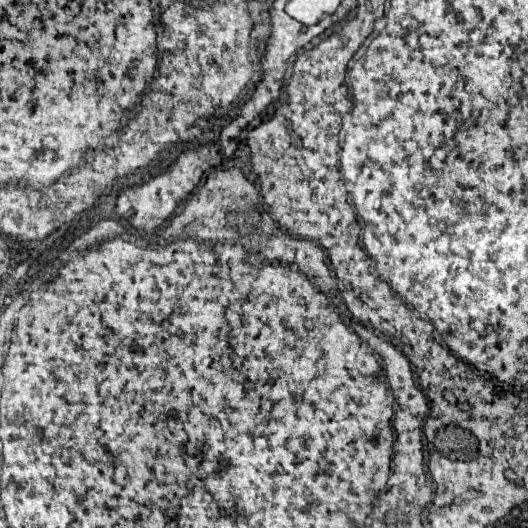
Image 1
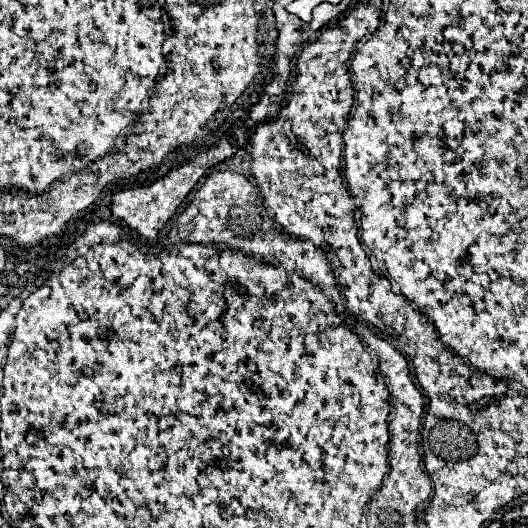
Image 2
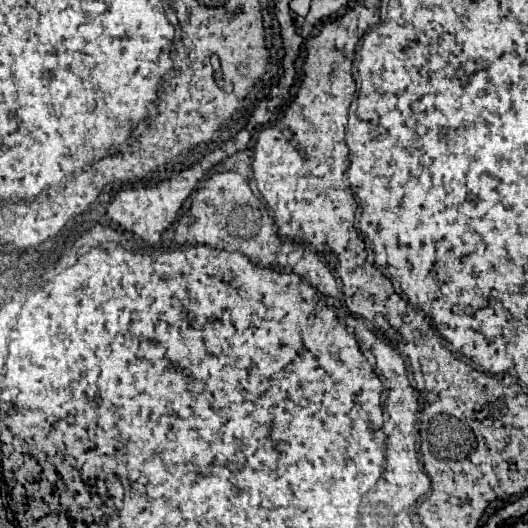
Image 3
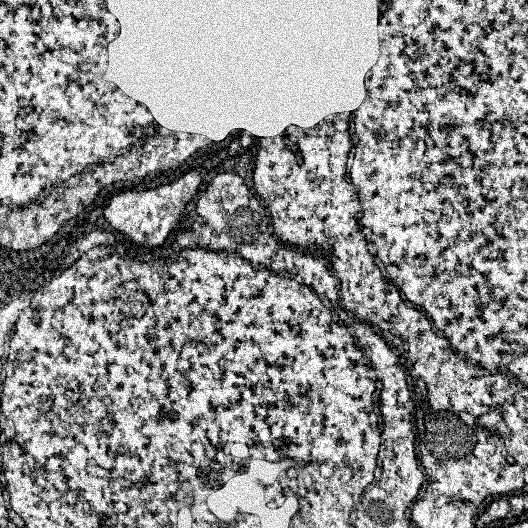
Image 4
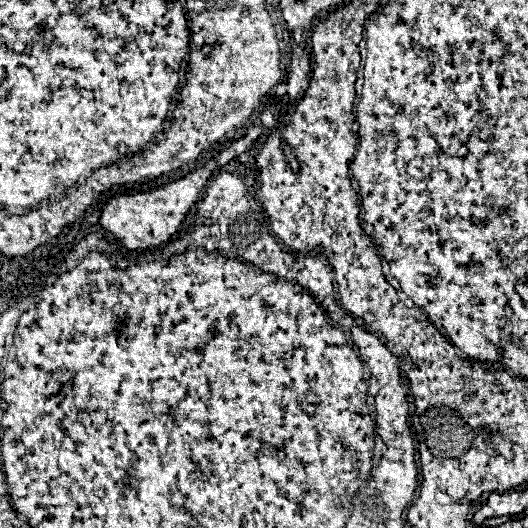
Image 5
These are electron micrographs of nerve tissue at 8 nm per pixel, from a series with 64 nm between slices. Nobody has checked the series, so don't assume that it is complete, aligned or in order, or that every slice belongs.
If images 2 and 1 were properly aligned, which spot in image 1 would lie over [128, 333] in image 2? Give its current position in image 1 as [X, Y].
[128, 333]

